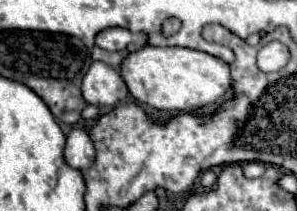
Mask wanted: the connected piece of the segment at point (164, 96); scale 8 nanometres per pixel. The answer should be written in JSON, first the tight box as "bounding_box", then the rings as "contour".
{"bounding_box":[119,46,231,112],"contour":[[[143,46],[123,58],[119,74],[137,102],[167,112],[199,110],[203,106],[217,102],[231,88],[229,66],[223,60],[199,50],[177,46],[175,48]]]}

